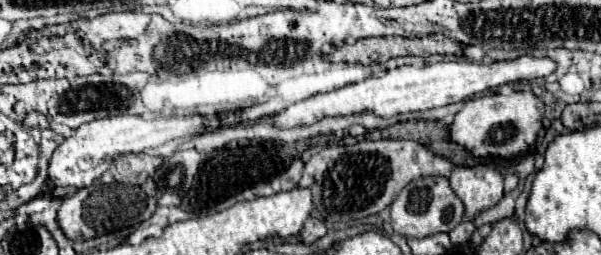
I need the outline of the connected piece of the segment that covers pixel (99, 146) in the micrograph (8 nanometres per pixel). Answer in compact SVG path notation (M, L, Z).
M117 115L107 119L95 119L91 123L81 125L73 131L53 153L49 163L49 191L55 197L73 195L77 189L91 185L97 181L111 165L117 155L123 153L141 153L145 149L159 147L171 139L185 137L201 127L215 125L213 119L201 115L189 117L161 117L161 119L143 119L137 115Z

